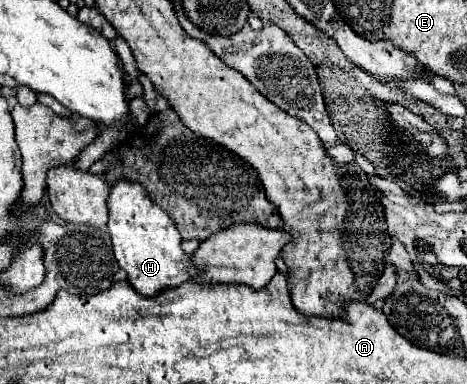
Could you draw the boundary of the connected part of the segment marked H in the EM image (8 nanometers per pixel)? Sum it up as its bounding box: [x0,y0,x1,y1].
[107,178,197,296]

